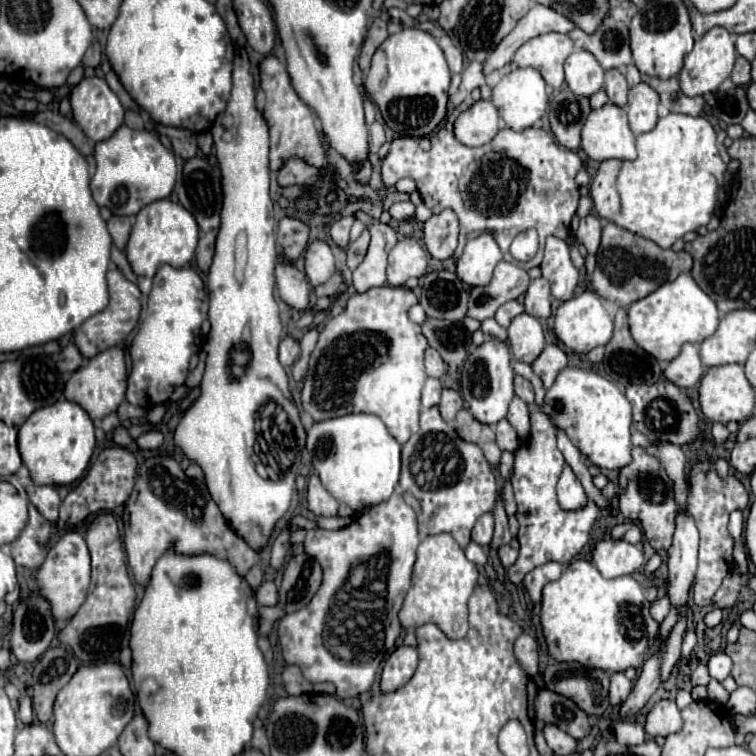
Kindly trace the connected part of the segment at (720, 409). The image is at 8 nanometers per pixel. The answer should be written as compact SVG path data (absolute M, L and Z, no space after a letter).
M719 365L707 371L707 375L701 379L699 387L699 403L707 419L713 423L727 425L729 421L743 423L755 413L755 391L753 385L749 385L743 365Z

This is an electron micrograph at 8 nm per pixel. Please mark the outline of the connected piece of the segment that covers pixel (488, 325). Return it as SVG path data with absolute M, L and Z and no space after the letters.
M494 318L486 319L481 322L481 330L484 334L507 342L507 332L502 328Z

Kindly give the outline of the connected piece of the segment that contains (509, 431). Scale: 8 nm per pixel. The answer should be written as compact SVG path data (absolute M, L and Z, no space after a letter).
M501 419L495 425L495 433L497 433L497 445L503 451L515 451L519 447L519 439L517 439L517 431L511 427L511 423L507 419Z

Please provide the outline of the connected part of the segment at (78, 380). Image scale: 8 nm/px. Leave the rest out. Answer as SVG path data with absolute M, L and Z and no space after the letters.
M111 347L85 363L85 367L77 369L73 377L65 385L65 399L81 405L91 419L103 419L117 411L119 403L125 399L127 391L127 369L123 347Z

